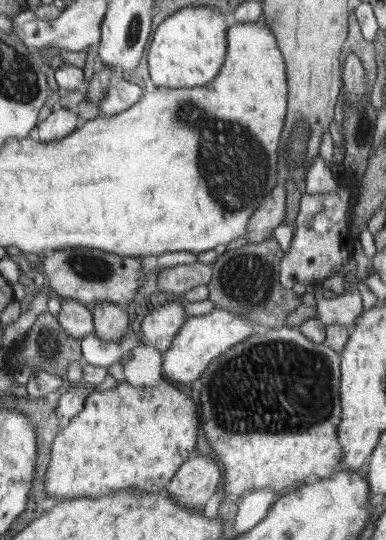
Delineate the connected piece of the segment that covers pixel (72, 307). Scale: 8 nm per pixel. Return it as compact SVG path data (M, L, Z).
M61 299L60 306L61 309L56 318L69 336L83 339L87 335L94 334L94 317L92 316L91 305L74 299Z

